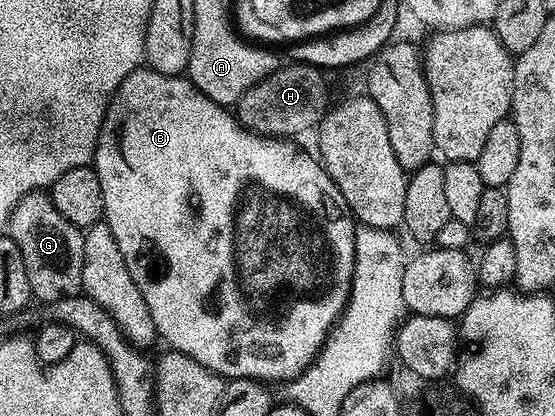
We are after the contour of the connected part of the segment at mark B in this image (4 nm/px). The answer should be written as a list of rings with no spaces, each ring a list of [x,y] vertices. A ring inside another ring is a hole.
[[[147,67],[136,69],[118,87],[104,116],[100,138],[96,140],[94,168],[102,183],[103,221],[110,227],[114,239],[118,239],[118,251],[122,251],[122,259],[126,259],[126,267],[134,283],[138,283],[146,307],[150,307],[159,340],[165,341],[168,344],[165,346],[175,352],[190,355],[190,359],[225,379],[251,377],[253,381],[287,383],[299,377],[315,361],[350,295],[357,222],[323,164],[313,154],[312,158],[308,153],[300,153],[296,144],[292,139],[269,137],[244,128],[225,106],[202,95],[187,76],[167,77]]]

